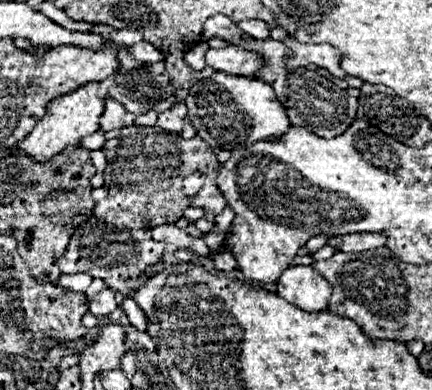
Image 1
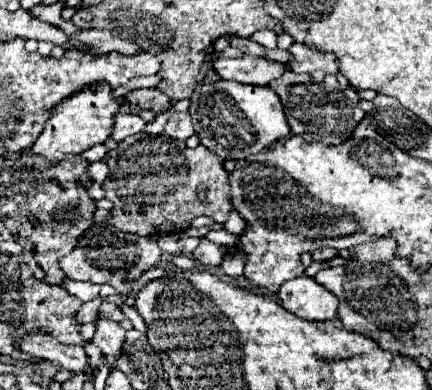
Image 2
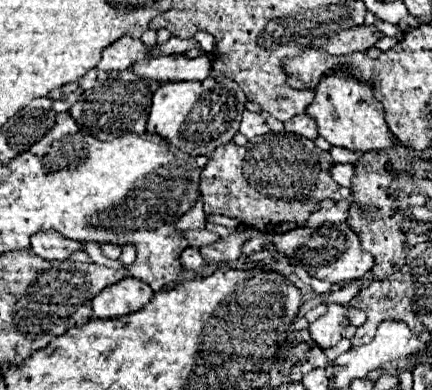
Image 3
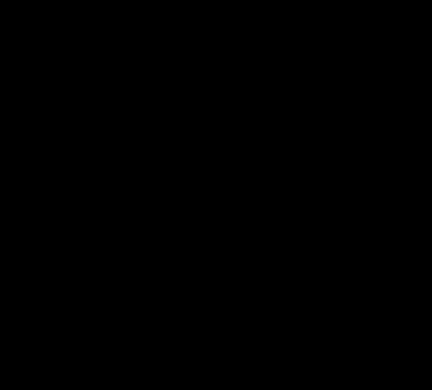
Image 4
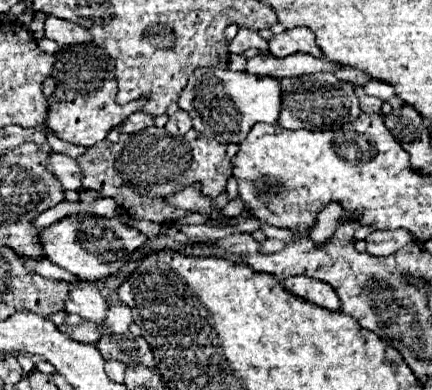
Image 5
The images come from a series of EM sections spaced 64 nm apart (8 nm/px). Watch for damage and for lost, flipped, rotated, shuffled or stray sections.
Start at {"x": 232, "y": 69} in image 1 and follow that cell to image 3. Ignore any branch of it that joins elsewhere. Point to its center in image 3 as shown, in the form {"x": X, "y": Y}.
{"x": 183, "y": 69}

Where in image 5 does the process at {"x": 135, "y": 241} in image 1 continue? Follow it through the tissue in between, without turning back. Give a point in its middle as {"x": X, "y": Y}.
{"x": 93, "y": 248}

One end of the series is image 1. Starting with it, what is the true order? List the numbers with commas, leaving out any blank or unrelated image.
1, 2, 3, 5

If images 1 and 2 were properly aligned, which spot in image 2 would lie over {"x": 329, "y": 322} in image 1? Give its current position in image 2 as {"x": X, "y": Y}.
{"x": 334, "y": 334}

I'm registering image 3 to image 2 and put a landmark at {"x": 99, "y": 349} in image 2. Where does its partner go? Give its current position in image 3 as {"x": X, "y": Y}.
{"x": 332, "y": 349}

